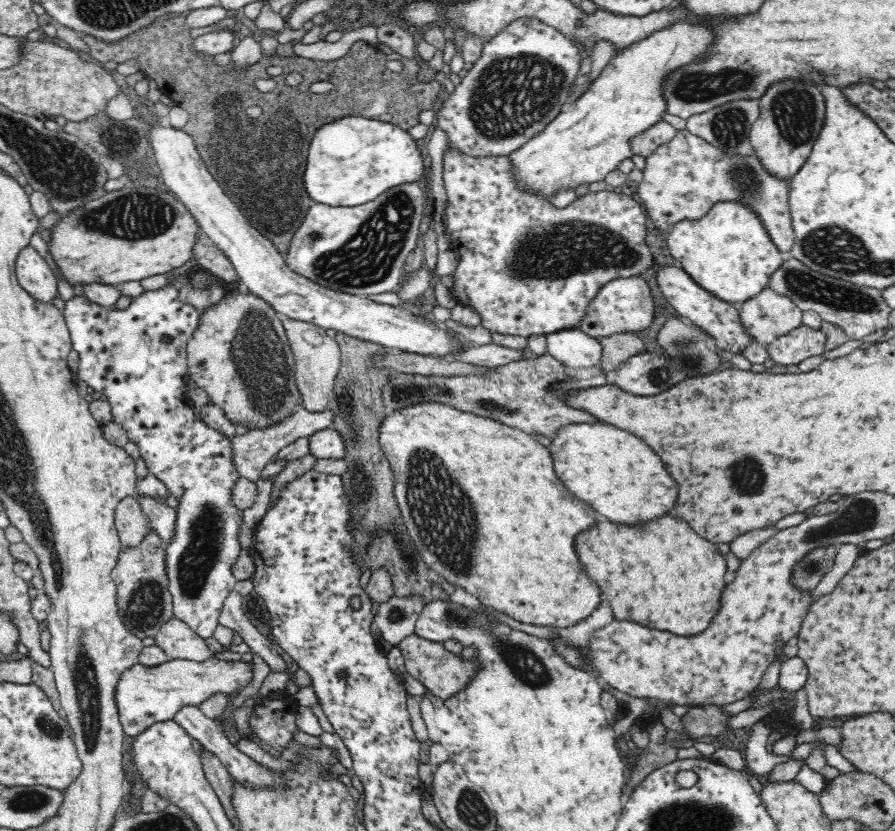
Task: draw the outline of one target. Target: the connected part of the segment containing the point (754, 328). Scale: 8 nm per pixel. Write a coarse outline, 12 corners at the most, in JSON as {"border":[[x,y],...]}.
{"border":[[769,285],[738,306],[765,346],[803,323],[803,310]]}

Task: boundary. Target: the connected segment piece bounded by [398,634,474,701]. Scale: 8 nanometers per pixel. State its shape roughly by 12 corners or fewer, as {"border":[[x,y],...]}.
{"border":[[414,634],[398,646],[405,670],[444,701],[474,661]]}

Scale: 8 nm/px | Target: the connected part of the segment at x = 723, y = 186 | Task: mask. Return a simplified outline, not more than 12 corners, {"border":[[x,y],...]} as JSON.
{"border":[[688,129],[648,155],[637,192],[658,229],[739,198],[780,252],[788,182]]}

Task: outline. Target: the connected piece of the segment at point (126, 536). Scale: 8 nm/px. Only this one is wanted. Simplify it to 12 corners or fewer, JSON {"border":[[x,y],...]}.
{"border":[[136,496],[120,500],[115,527],[124,547],[148,534]]}

